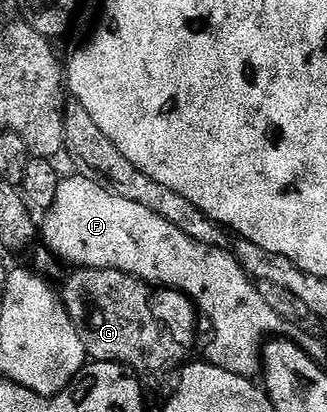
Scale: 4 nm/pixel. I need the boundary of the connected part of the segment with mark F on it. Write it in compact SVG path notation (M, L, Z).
M77 173L72 174L72 179L60 178L56 200L53 201L52 207L41 223L41 239L47 242L47 247L53 254L60 255L67 263L72 263L72 268L92 271L117 269L143 280L144 283L186 295L201 312L202 318L204 315L215 326L215 340L211 343L211 355L209 355L210 363L229 373L255 377L255 374L260 374L261 371L261 356L265 344L272 337L286 336L286 331L289 331L288 325L283 323L281 317L273 313L265 303L258 286L251 276L245 273L245 269L241 269L241 265L230 250L207 247L195 239L184 238L183 244L179 247L179 255L171 256L172 231L165 217L157 217L157 213L152 213L151 210L144 209L142 205L137 205L133 201L125 201L125 197L117 197L101 189L101 185Z

